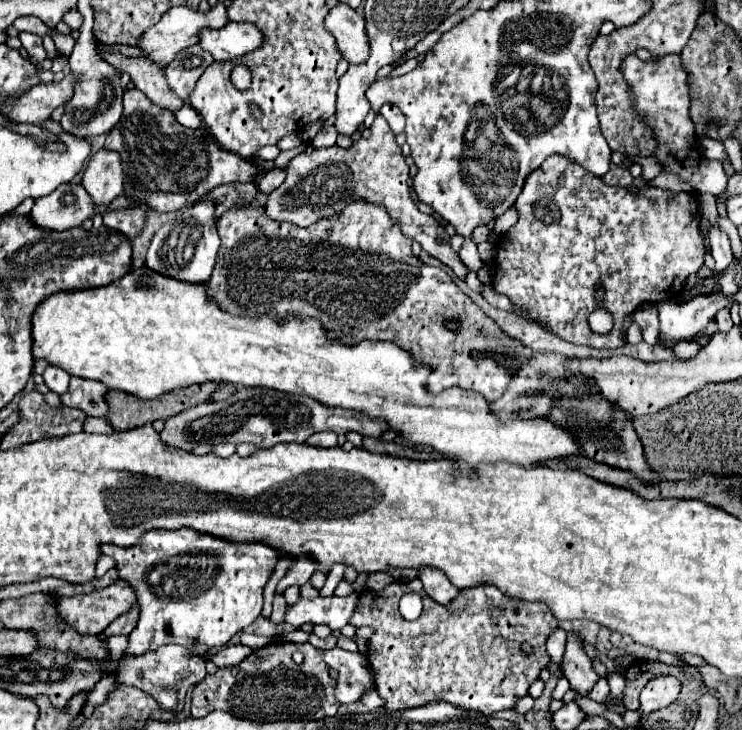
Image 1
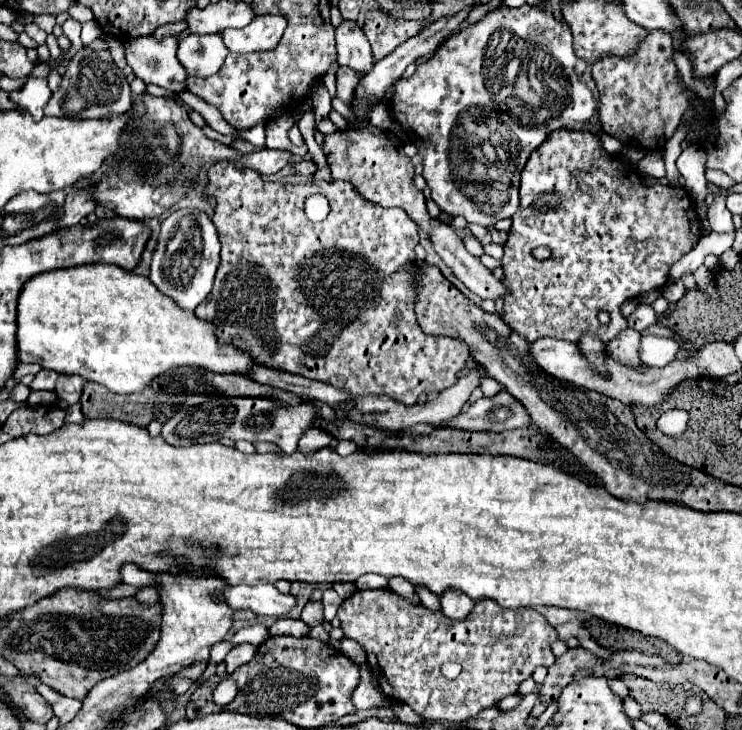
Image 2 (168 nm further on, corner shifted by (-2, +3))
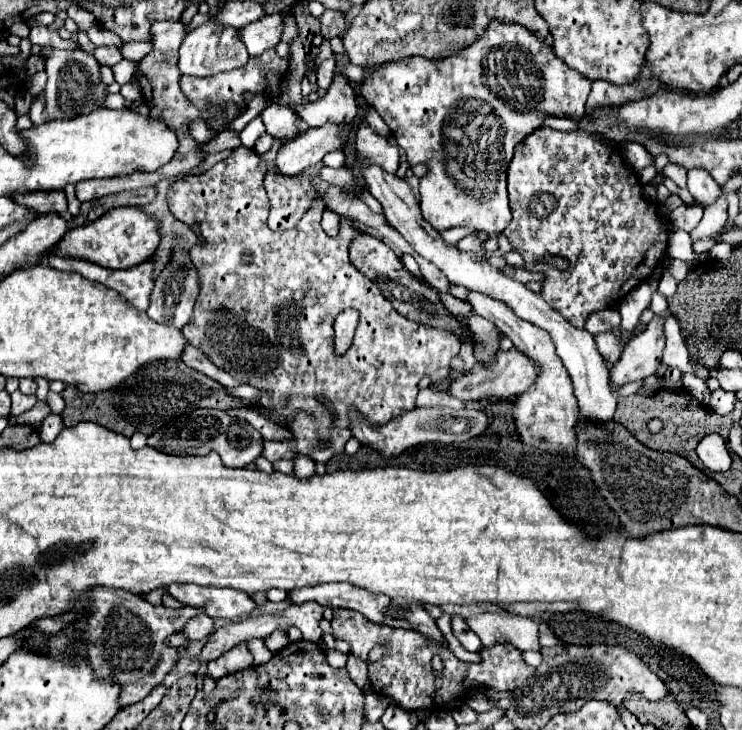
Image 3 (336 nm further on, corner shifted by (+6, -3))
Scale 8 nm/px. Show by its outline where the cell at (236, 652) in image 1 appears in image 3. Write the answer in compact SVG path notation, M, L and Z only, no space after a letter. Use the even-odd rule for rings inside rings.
M241 642L235 648L223 652L217 660L211 660L207 666L207 674L217 680L225 674L233 674L233 672L239 672L243 668L249 668L251 664L253 664L253 656L247 650L245 642Z

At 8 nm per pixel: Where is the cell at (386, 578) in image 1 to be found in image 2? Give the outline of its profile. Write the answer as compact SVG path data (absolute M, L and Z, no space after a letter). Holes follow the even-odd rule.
M393 577L389 580L389 586L393 591L397 592L411 603L420 603L420 599L415 592L415 587L401 577Z

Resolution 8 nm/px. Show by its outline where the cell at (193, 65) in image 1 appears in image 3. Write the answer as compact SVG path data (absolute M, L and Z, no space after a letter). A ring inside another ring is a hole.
M207 20L193 32L189 32L179 48L179 70L181 74L189 76L213 76L215 72L225 72L225 70L235 70L247 64L249 54L239 44L237 40L237 30L235 28L219 28L219 24L211 24Z

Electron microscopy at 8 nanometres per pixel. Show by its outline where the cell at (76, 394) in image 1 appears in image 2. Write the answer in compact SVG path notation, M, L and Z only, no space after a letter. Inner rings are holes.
M59 376L57 384L55 384L55 392L67 404L75 404L81 398L83 384L85 384L85 380L79 376Z

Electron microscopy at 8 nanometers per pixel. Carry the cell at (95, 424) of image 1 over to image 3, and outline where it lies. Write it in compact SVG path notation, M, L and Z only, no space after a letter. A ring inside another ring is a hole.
M59 414L47 416L47 418L41 422L41 426L39 426L41 442L53 442L63 428L65 428L65 424L63 424L63 418L61 418Z

